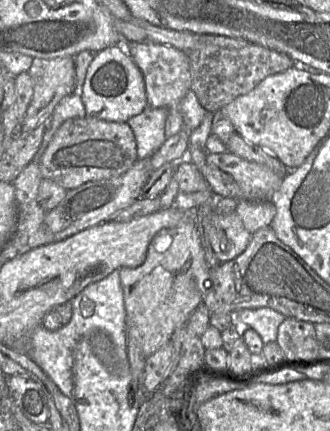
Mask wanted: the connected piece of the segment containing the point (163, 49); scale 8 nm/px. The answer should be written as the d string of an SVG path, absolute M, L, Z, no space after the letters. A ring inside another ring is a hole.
M151 42L127 44L126 52L143 75L147 106L168 110L168 117L165 124L166 137L169 138L177 134L184 127L179 106L182 99L191 90L192 85L191 64L188 54L172 46Z

